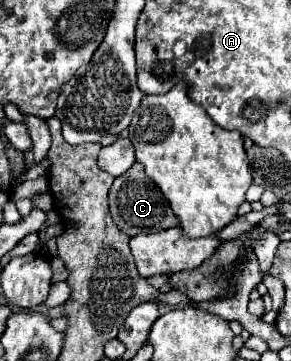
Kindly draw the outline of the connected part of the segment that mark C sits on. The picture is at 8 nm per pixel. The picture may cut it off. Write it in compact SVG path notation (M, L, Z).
M135 162L123 176L115 178L111 190L109 190L109 210L111 216L121 232L127 236L137 236L137 234L153 234L159 230L167 230L177 226L177 218L171 212L167 200L163 198L161 190L145 176L143 166Z

